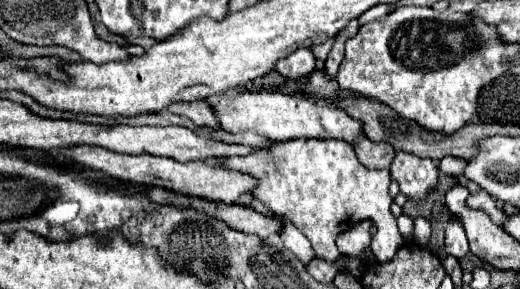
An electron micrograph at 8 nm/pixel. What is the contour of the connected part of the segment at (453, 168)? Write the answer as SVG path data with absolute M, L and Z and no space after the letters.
M444 156L444 158L438 162L438 166L440 166L440 170L442 170L444 174L460 176L460 174L464 174L464 168L468 166L468 160L464 162L463 159L454 158L454 156Z

